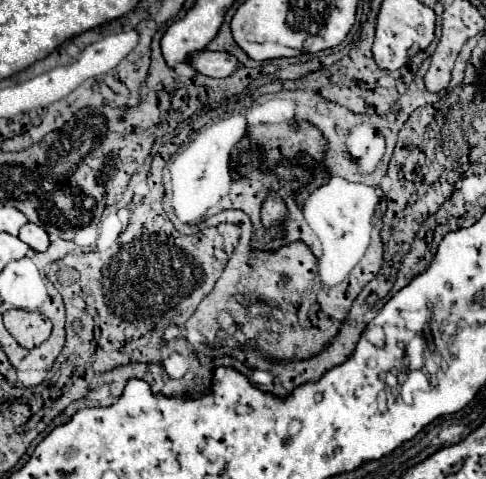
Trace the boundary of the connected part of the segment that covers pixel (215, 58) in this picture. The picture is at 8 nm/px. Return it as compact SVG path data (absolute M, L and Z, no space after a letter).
M195 52L189 56L189 62L195 70L211 78L229 78L239 70L239 60L229 52Z

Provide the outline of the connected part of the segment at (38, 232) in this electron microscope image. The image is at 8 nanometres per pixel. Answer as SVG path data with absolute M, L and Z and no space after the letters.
M27 222L27 224L21 228L19 238L21 238L29 248L33 248L35 252L45 252L45 250L49 248L49 238L47 238L45 230L41 230L37 224Z

